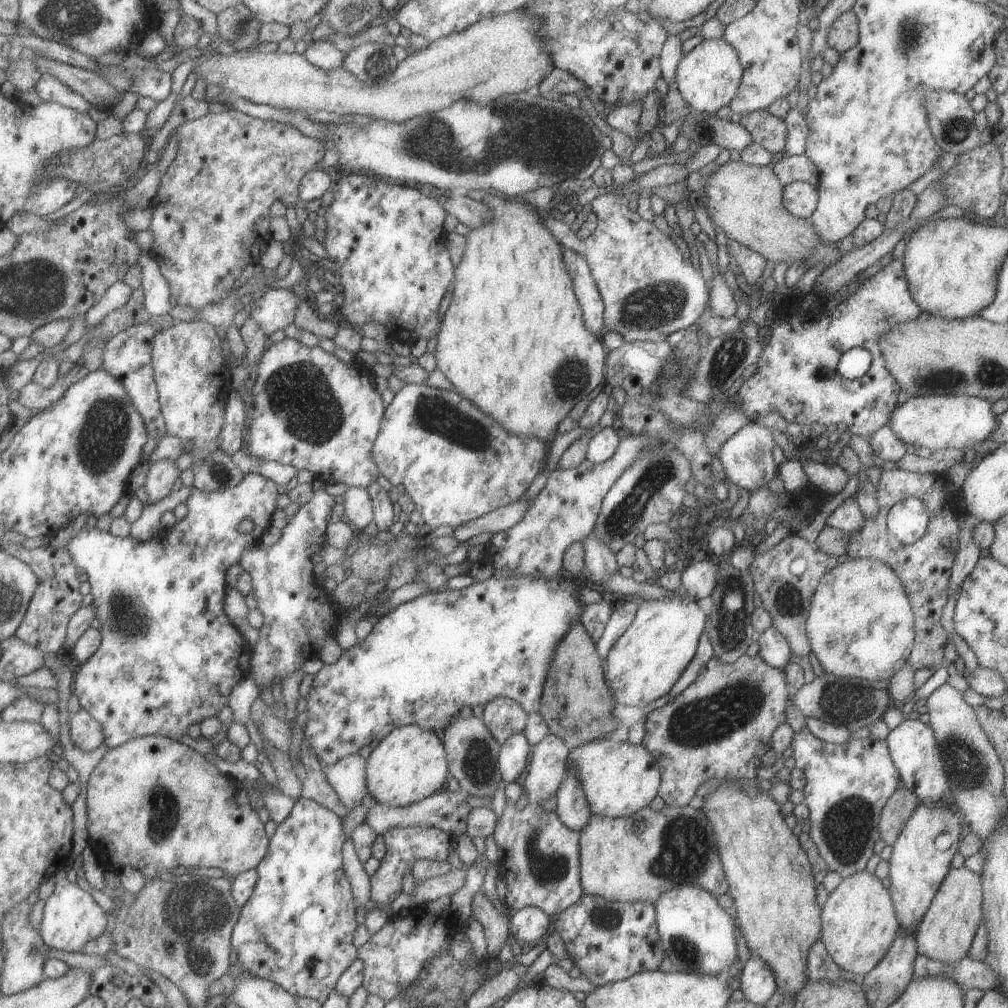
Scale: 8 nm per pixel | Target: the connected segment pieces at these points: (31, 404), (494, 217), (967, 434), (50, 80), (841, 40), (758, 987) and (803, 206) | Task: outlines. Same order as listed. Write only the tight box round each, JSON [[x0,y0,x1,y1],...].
[[18,358,84,414],[434,190,607,446],[889,395,996,452],[36,72,91,113],[826,9,857,55],[740,956,777,1005],[782,181,818,219]]

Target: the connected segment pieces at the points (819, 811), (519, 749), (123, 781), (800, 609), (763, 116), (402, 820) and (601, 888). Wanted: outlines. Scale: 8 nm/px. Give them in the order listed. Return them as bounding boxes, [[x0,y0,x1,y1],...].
[[790,727,901,878],[498,732,530,784],[87,735,271,879],[748,533,837,658],[738,109,786,157],[366,788,470,836],[579,804,728,905]]

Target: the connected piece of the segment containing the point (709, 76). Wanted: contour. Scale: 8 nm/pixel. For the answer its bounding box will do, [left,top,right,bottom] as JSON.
[674,38,742,113]

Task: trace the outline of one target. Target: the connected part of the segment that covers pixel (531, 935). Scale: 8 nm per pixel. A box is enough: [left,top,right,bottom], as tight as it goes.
[508,907,552,944]

